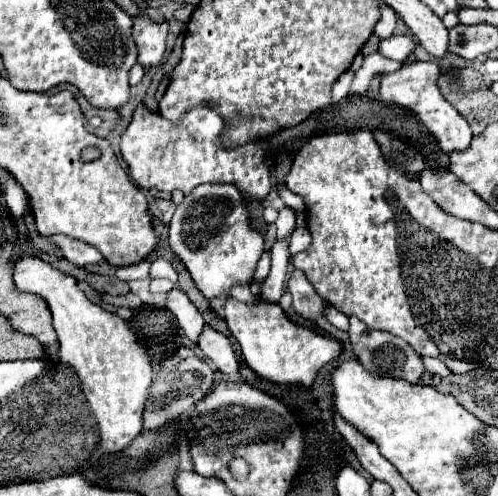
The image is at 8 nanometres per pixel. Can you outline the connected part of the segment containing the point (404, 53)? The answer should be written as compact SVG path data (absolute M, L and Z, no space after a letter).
M391 36L381 40L379 46L379 54L383 54L385 58L391 58L395 62L405 62L415 50L405 50L405 36Z

